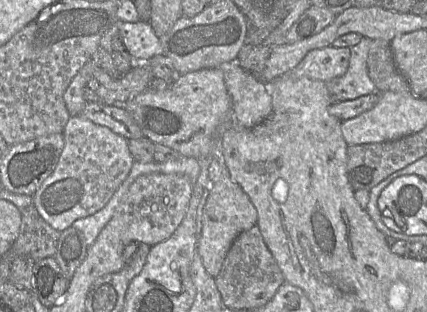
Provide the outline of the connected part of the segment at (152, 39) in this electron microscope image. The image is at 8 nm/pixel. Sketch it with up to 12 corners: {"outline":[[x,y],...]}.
{"outline":[[118,22],[136,64],[163,55],[149,22]]}

